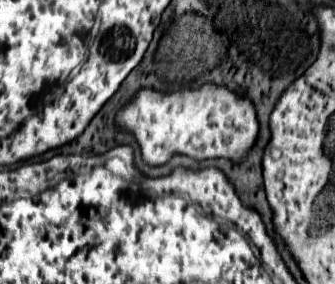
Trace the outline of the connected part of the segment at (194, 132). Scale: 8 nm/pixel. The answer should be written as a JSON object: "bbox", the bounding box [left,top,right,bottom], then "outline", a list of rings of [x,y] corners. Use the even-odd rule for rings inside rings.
{"bbox":[116,85,258,165],"outline":[[[204,85],[198,91],[184,89],[170,95],[142,89],[124,109],[118,111],[116,123],[136,137],[148,165],[162,165],[174,153],[194,159],[228,157],[240,161],[258,135],[258,121],[252,103],[236,97],[226,87],[216,85]]]}

